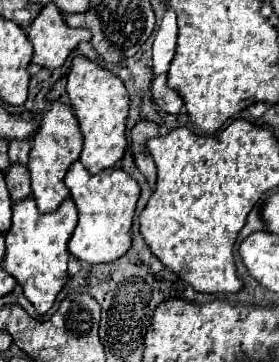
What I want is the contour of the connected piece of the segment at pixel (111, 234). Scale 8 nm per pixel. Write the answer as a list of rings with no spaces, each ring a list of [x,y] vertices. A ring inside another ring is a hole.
[[[76,161],[68,173],[66,173],[66,187],[70,189],[72,199],[76,201],[80,219],[78,227],[72,233],[72,239],[68,243],[68,251],[86,263],[98,265],[98,263],[112,263],[122,257],[122,253],[128,253],[132,245],[132,217],[134,209],[140,197],[140,185],[136,179],[132,179],[124,169],[112,167],[98,175],[90,175],[80,161]]]

